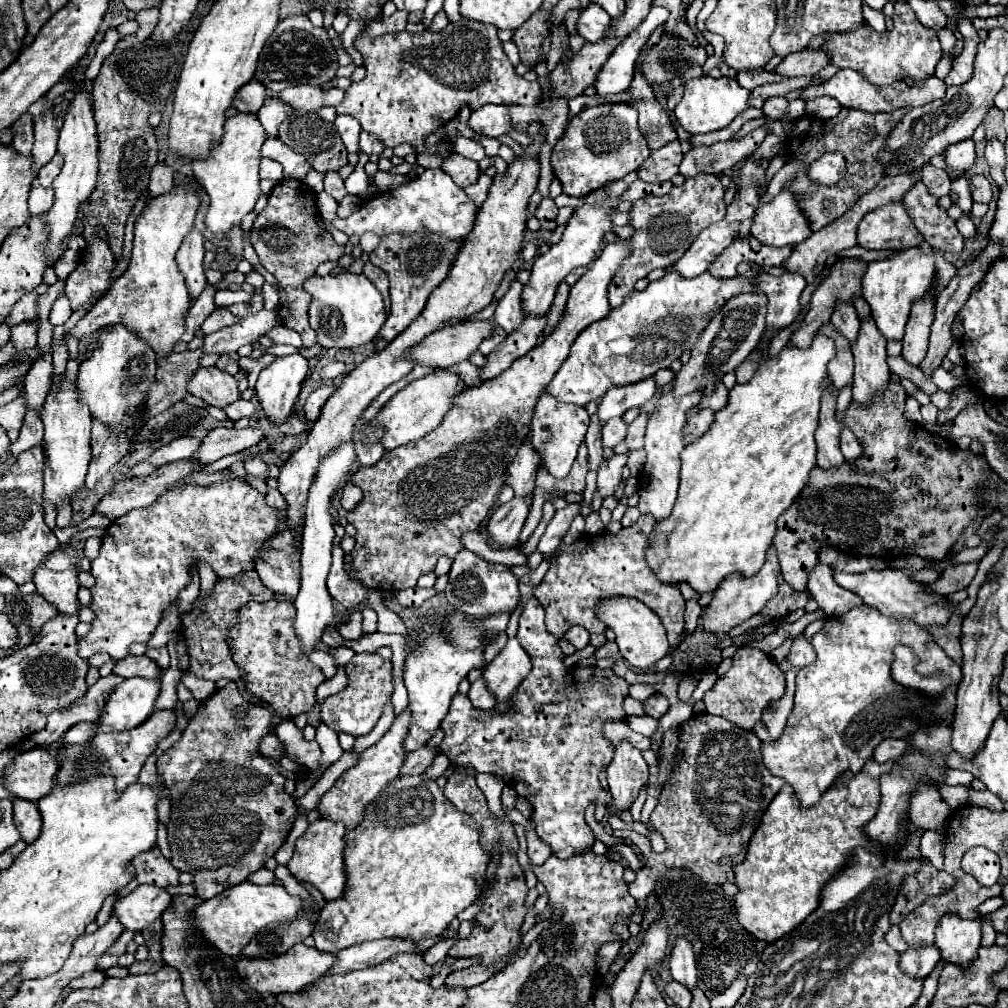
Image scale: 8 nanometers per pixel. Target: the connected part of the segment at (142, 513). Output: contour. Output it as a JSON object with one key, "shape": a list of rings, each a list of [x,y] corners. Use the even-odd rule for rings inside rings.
{"shape":[[[239,477],[207,487],[185,485],[181,489],[171,489],[153,505],[131,509],[123,517],[115,519],[103,535],[99,557],[91,563],[95,585],[91,587],[89,607],[95,613],[95,619],[91,623],[91,631],[85,637],[79,637],[79,657],[89,659],[99,651],[107,651],[113,661],[125,659],[131,643],[149,641],[161,621],[163,611],[173,605],[179,591],[191,581],[191,569],[197,567],[199,559],[207,561],[217,577],[235,577],[249,571],[253,569],[253,557],[257,555],[259,545],[277,533],[279,523],[279,513],[267,507],[263,497]]]}

